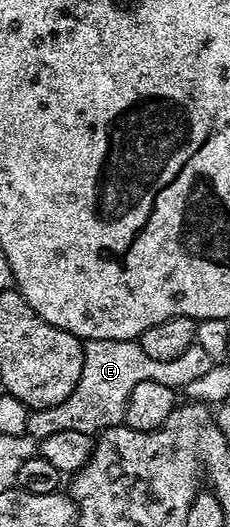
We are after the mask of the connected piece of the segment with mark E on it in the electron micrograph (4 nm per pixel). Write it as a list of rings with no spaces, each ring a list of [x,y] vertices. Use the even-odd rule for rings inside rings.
[[[85,340],[83,345],[82,378],[78,378],[78,386],[74,386],[74,390],[58,406],[42,408],[29,415],[26,432],[38,442],[50,434],[58,434],[58,430],[82,430],[99,434],[106,428],[119,428],[124,424],[130,390],[134,390],[138,382],[153,380],[162,382],[162,386],[183,390],[187,384],[202,379],[214,368],[214,361],[207,348],[198,342],[190,345],[186,354],[170,362],[158,362],[150,358],[150,354],[146,354],[146,350],[142,350],[136,340]]]

